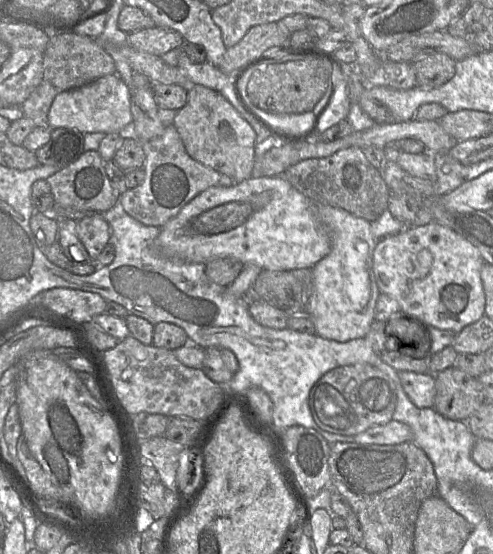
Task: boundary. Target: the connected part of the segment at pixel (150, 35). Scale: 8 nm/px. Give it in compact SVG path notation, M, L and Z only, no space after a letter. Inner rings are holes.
M160 26L138 30L127 35L128 43L136 50L156 56L183 45L183 37L176 31Z

